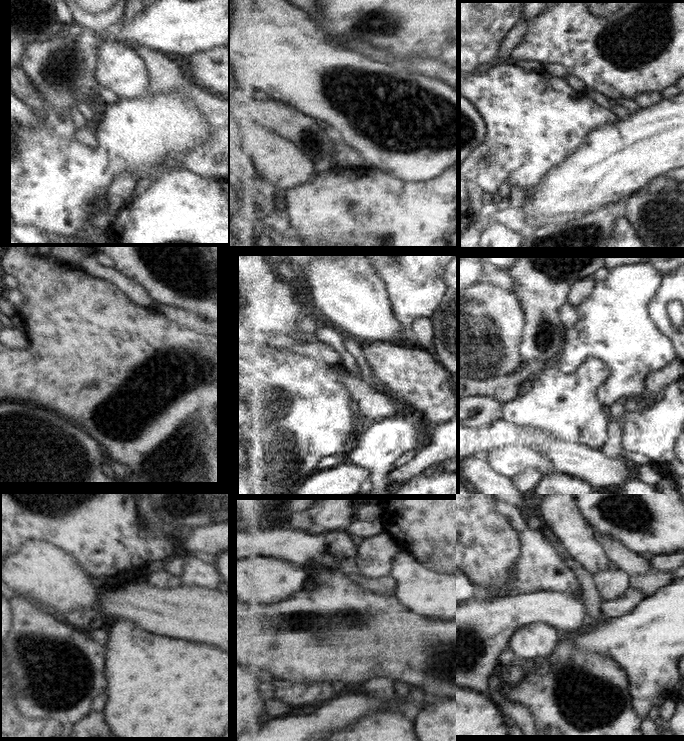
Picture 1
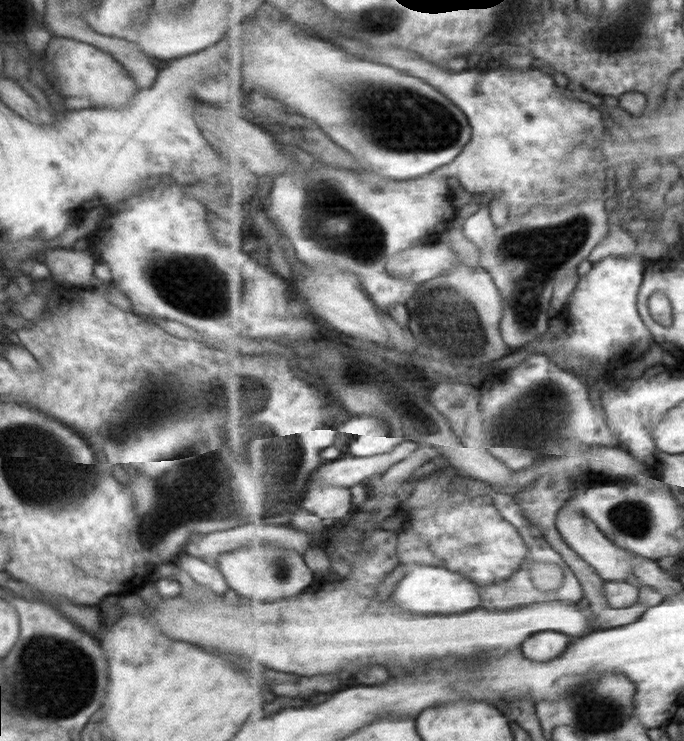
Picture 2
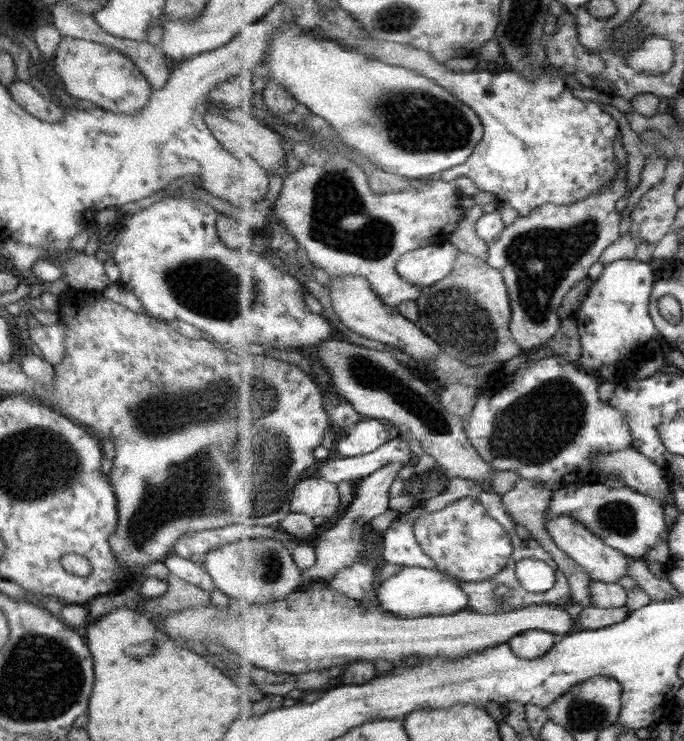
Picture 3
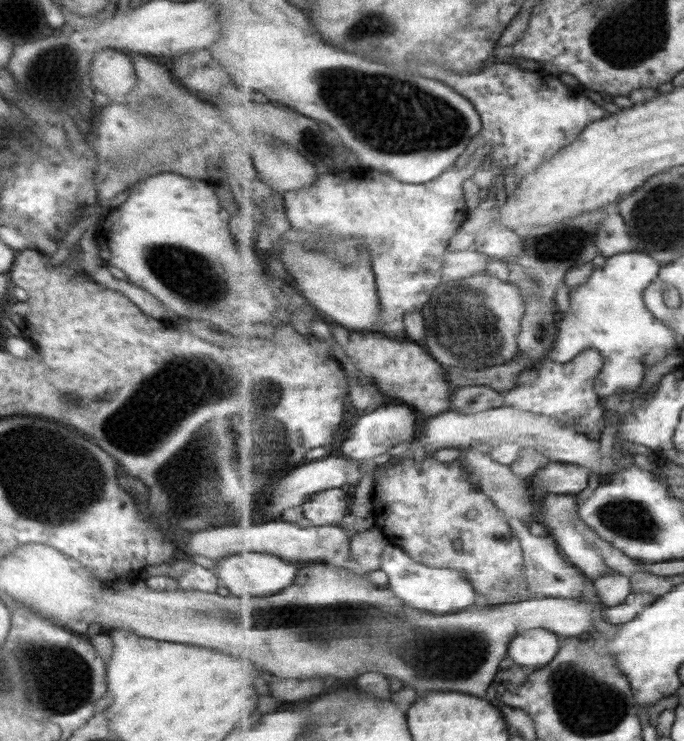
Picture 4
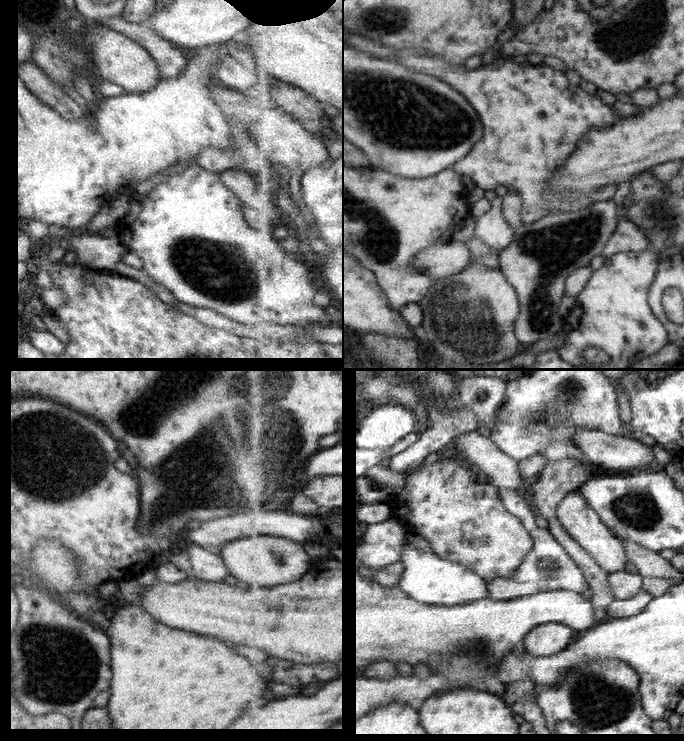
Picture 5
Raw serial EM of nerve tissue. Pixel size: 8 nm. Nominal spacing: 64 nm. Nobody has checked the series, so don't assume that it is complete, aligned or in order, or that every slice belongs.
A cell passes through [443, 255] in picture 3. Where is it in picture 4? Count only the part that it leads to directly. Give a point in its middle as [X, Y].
[469, 264]

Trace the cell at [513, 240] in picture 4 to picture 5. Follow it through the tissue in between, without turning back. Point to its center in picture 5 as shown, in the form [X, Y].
[493, 230]

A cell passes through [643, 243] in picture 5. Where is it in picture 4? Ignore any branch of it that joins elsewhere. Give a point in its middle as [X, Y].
[613, 239]

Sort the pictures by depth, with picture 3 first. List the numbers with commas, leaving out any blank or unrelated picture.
3, 2, 5, 1, 4

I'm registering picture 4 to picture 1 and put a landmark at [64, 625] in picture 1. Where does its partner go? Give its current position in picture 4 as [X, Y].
[62, 630]

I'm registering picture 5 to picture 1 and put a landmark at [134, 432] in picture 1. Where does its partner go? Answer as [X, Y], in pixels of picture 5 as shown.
[156, 432]

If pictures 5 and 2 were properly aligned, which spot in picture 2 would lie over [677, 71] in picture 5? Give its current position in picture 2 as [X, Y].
[665, 73]

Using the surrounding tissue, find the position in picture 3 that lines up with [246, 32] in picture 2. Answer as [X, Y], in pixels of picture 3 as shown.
[257, 33]

